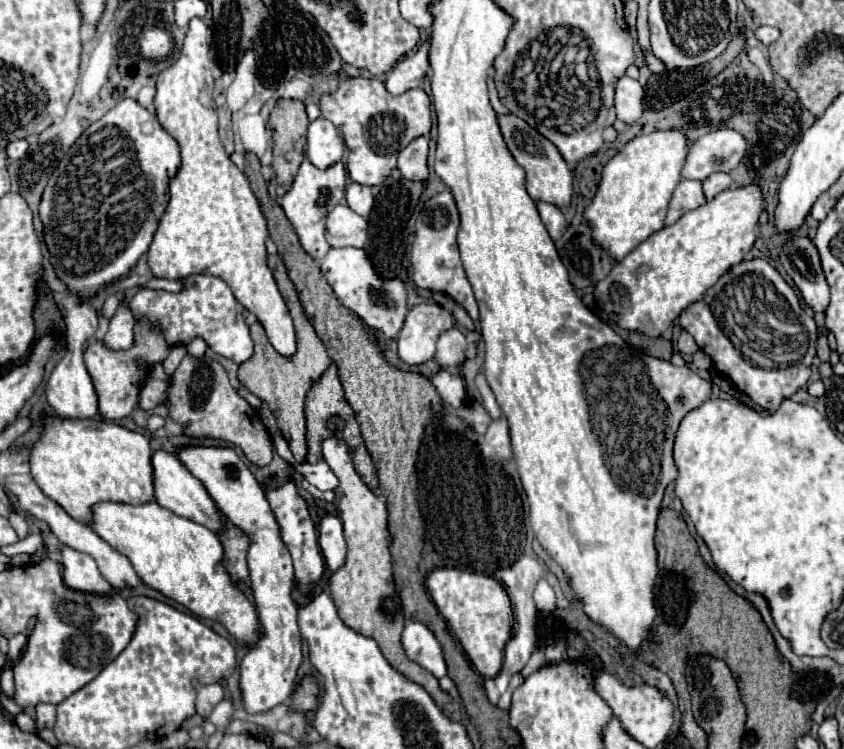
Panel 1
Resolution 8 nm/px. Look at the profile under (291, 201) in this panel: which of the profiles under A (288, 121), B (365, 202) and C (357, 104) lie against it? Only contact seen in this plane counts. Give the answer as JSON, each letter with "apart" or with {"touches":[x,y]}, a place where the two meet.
{"A":{"touches":[297,171]},"B":{"touches":[345,191]},"C":{"touches":[345,170]}}

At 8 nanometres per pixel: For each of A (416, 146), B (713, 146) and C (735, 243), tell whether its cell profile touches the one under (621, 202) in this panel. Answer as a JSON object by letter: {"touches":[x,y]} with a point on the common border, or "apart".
{"A":"apart","B":{"touches":[684,161]},"C":{"touches":[640,243]}}

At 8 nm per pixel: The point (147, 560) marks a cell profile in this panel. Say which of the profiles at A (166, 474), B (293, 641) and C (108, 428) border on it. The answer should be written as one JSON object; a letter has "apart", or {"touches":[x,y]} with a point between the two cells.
{"A":{"touches":[184,517]},"B":{"touches":[258,624]},"C":{"touches":[114,501]}}

